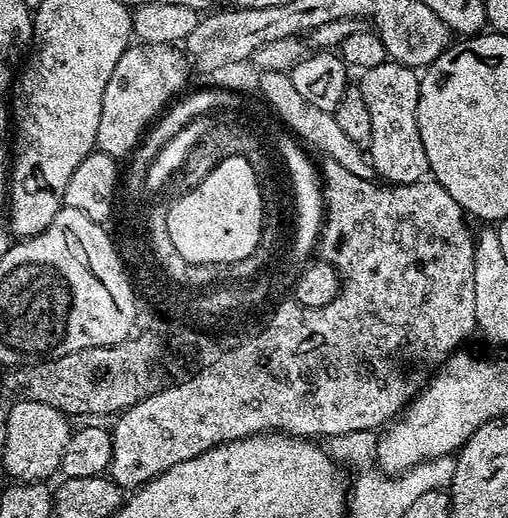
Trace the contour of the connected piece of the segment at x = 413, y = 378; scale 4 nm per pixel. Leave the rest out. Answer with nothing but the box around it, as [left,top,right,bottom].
[109,160,477,488]

